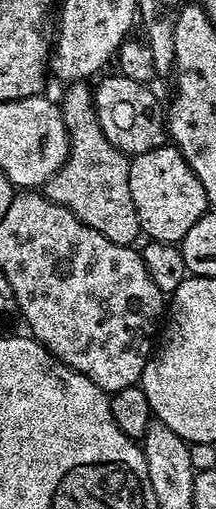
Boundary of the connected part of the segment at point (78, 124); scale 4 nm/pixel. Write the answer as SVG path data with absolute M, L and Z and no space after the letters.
M81 81L70 83L64 90L67 91L64 92L63 98L61 97L61 109L71 147L67 153L65 164L41 187L42 193L46 194L49 200L69 208L69 212L73 212L73 216L77 216L77 220L81 220L89 228L101 232L101 236L105 236L105 240L113 240L113 244L130 246L136 241L135 237L140 237L141 231L137 208L133 204L133 196L129 196L131 163L128 155L122 154L117 148L113 148L113 144L109 144L109 140L105 140L105 134L101 132L101 126L95 116L92 87L86 81Z

